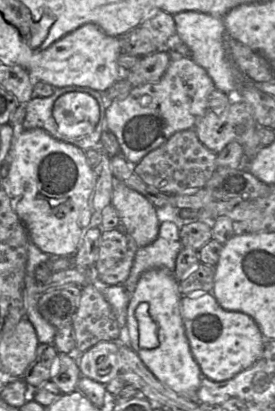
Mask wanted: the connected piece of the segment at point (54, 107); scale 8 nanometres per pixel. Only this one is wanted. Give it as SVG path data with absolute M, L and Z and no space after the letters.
M67 86L55 88L49 97L33 96L26 105L26 116L22 128L29 130L41 128L57 140L73 144L82 150L105 151L101 143L101 134L107 129L105 116L100 116L100 107L103 106L104 114L107 109L102 92L88 87Z

